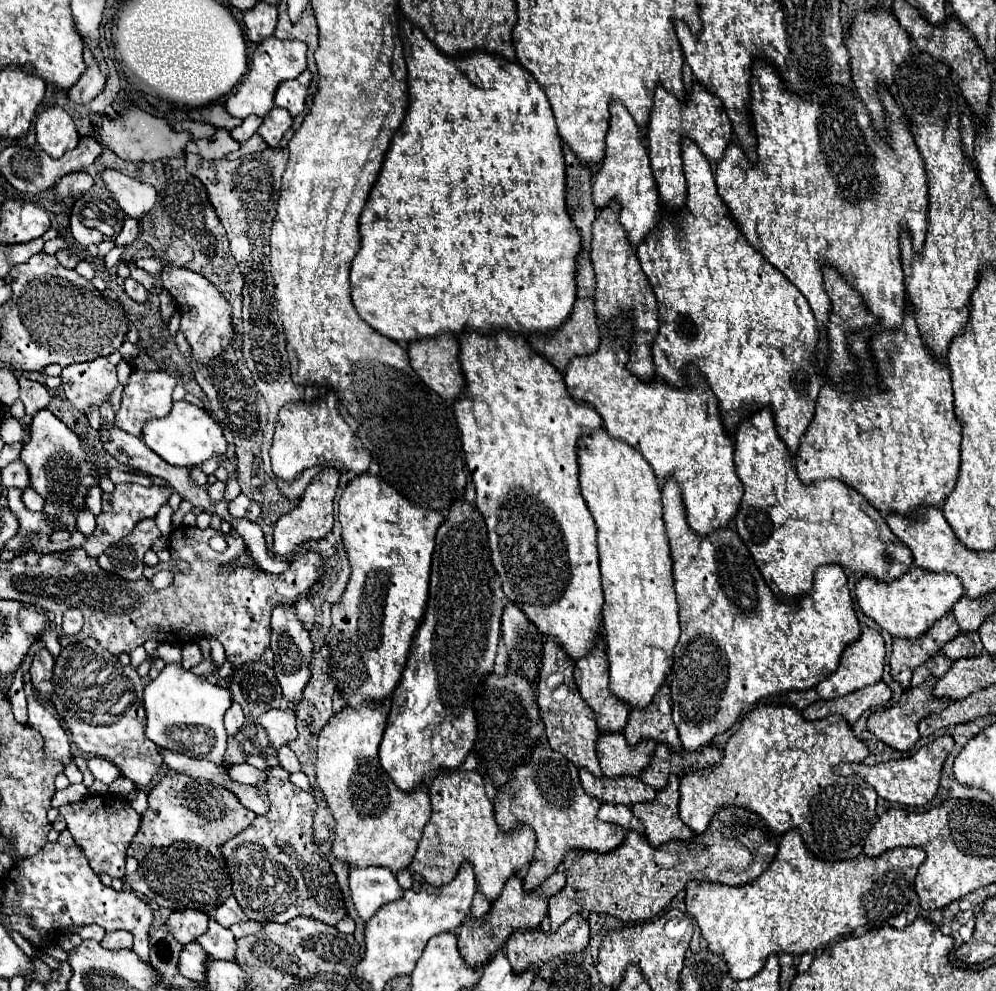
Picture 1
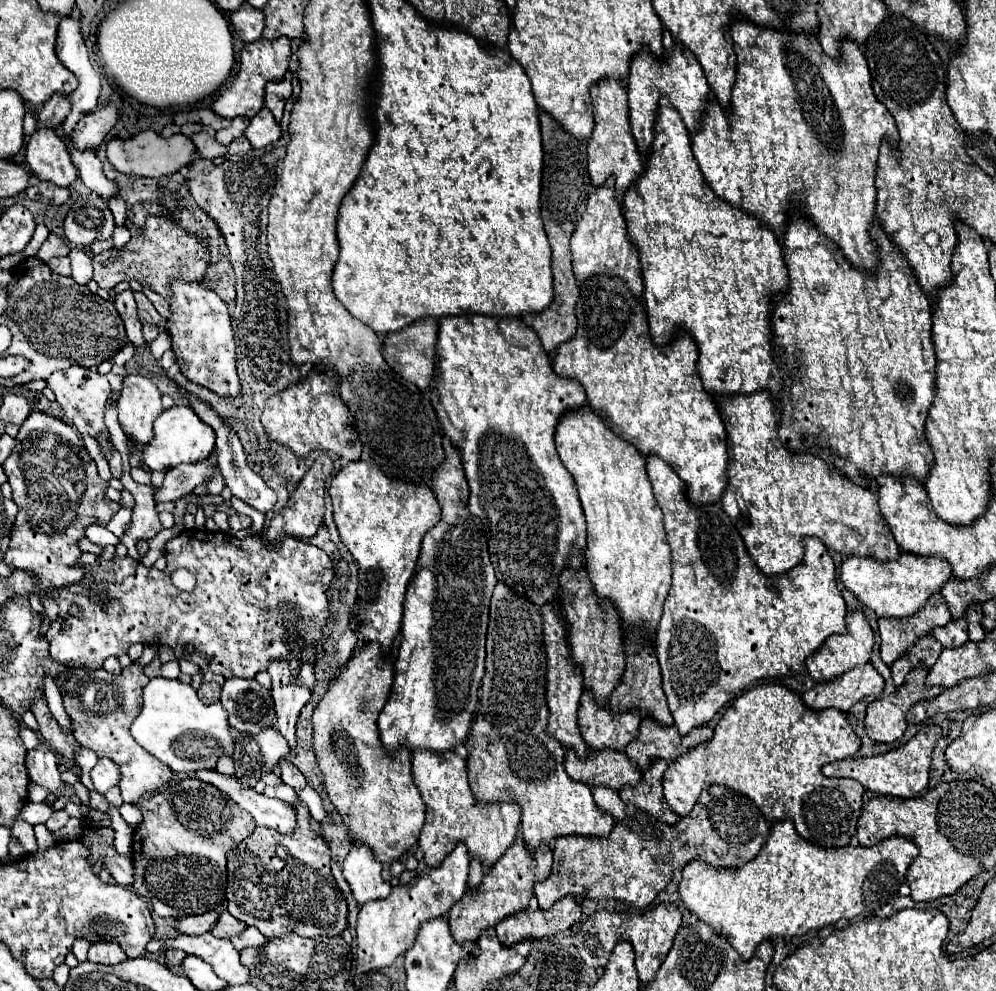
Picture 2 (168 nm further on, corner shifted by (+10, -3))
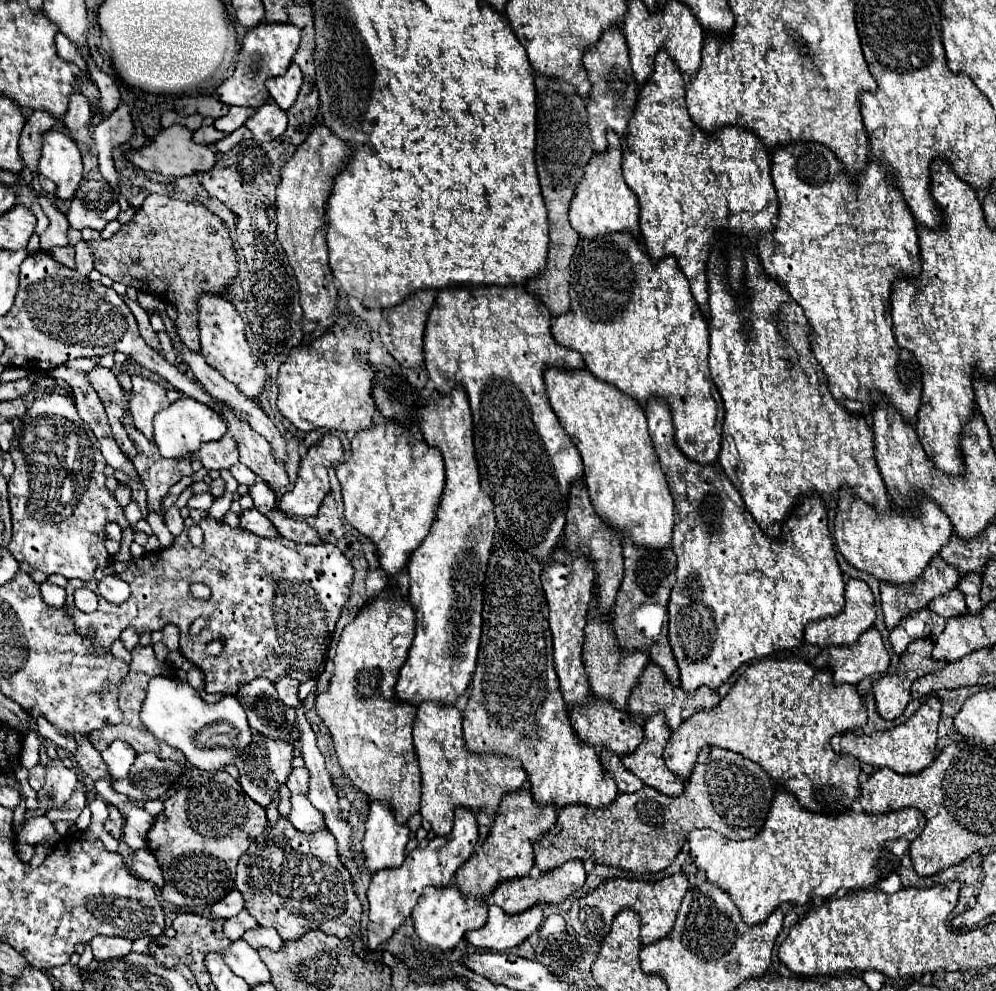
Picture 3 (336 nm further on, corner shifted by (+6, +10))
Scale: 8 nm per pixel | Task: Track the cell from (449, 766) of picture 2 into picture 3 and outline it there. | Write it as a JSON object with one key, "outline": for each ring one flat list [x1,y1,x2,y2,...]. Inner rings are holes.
{"outline":[[421,703,417,709,415,725,413,725,413,745,423,777,423,795,421,795,421,817,431,823,431,829,437,837,445,837,453,829,453,813,461,805,471,811,485,811,491,819,495,819,499,803,505,795,519,791,527,783,525,771,513,759,501,759,497,755,475,755,465,749,463,729,461,729,461,713,455,705,441,705,441,703]]}

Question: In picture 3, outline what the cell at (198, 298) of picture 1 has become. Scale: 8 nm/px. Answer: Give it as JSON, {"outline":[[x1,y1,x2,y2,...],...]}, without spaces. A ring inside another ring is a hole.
{"outline":[[203,293,199,297,199,331,201,355,205,357,205,361,227,381,235,383,249,399,255,399,261,393,265,381,265,367,257,363,257,357,253,357,245,339,245,323,233,303,219,293]]}

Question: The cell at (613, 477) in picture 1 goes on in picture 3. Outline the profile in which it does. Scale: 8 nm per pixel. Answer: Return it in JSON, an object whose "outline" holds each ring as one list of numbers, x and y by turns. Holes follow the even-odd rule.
{"outline":[[587,369,581,371,545,371,547,397,561,427,577,447,585,465,585,485,597,515,627,533,633,545,645,549,667,549,671,545,675,507,653,449,647,419,641,405,617,387,599,381]]}

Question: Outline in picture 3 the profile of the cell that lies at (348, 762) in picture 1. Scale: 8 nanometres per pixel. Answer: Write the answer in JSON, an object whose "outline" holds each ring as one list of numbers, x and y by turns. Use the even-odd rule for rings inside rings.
{"outline":[[397,589,383,591,343,629,329,687,315,697,315,711,333,737,343,775,347,775,371,803,385,803,397,823,403,825,419,813,421,803,421,775,411,739,417,709,395,699,399,667,407,659,413,637,413,607,401,599]]}

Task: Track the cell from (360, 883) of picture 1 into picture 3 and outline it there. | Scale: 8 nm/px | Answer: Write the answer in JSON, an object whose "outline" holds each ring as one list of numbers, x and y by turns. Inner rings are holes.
{"outline":[[383,803,369,807,369,819,365,823,365,837,361,841,361,853,369,873,381,869,397,869,405,859,405,845,409,841,409,827,399,825]]}

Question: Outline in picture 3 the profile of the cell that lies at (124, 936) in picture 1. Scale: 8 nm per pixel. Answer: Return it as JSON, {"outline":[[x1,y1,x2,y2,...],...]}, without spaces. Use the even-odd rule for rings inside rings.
{"outline":[[97,935,91,939,95,959,125,957,131,951,131,945,133,945,131,939,117,939,117,937,107,937,107,935]]}

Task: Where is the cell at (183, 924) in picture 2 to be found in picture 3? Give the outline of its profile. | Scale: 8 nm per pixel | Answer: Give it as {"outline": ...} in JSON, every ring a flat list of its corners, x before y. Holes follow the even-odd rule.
{"outline":[[231,891,225,899,221,899,221,903,213,903,211,913,217,919,229,919,233,915,237,915,237,911,241,911,245,907,245,901,241,897,239,891]]}

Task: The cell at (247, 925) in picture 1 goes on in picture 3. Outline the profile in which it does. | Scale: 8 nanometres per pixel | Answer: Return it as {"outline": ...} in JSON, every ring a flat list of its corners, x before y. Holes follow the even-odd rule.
{"outline":[[255,927,253,931,247,931,243,935,243,939,253,947,253,949,259,949,259,947,269,947,269,949,279,949,279,945,283,943,283,939,279,937,279,933,275,929,267,929,267,927]]}

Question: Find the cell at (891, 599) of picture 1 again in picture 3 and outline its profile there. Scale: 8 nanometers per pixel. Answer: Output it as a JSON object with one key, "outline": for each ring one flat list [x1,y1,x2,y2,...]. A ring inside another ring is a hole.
{"outline":[[847,489,839,493,839,511,835,517,835,543,839,553,859,571,873,575,877,581,893,585,909,585,921,577,941,547,949,543,953,527,945,513,933,501,921,501,915,513,901,513,895,507,879,517,877,511,853,497]]}

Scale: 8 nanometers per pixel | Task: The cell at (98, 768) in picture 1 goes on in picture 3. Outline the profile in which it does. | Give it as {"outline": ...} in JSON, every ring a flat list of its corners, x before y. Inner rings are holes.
{"outline":[[113,741,103,753,103,761,107,765,107,771,113,779,121,779,129,773,129,767,135,761,135,751,125,741]]}

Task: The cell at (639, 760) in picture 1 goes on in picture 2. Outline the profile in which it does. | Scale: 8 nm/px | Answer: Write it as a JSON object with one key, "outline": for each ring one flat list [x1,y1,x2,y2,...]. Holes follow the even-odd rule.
{"outline":[[589,690,581,696,579,706,579,728,581,736,591,750,613,748,625,750,625,746,637,738,641,714,635,710,613,714,607,704,599,704]]}

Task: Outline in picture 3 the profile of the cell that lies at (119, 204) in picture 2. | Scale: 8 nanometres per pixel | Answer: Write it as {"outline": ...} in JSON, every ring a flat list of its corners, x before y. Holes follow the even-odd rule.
{"outline":[[125,103,119,105,113,113,97,119,95,123,93,141,97,149,97,159,99,159,99,171,113,189,119,187,119,177,113,165,111,149,129,141,131,135,133,135,133,123,129,115,129,107]]}

